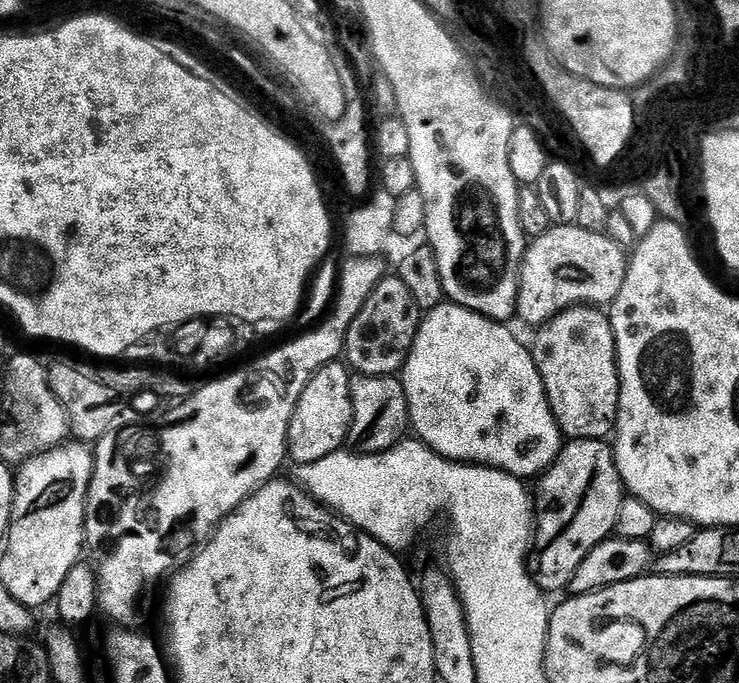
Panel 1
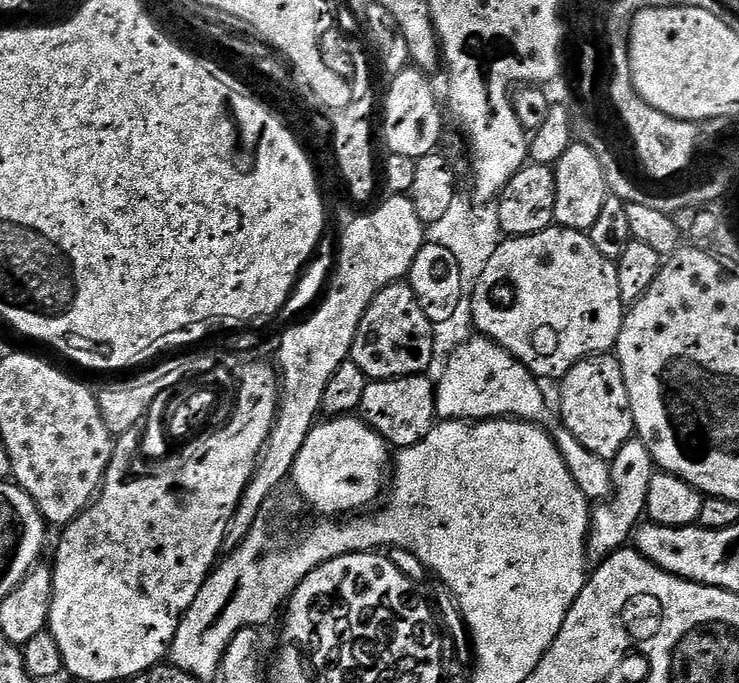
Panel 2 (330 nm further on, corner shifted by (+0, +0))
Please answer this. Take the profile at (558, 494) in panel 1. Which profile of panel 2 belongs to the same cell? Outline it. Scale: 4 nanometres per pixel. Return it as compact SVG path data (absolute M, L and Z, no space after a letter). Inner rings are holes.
M639 438L628 440L626 446L622 446L622 450L618 450L618 454L611 460L610 467L614 495L607 502L597 503L592 512L592 523L588 534L588 558L592 562L606 559L633 539L645 515L646 494L650 490L650 482L654 475L650 450L646 450L646 446Z

